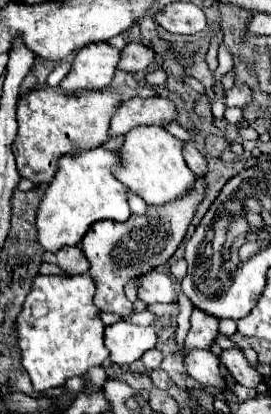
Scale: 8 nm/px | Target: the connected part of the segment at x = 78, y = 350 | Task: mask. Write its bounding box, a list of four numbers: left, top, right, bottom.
[17,273,109,391]

